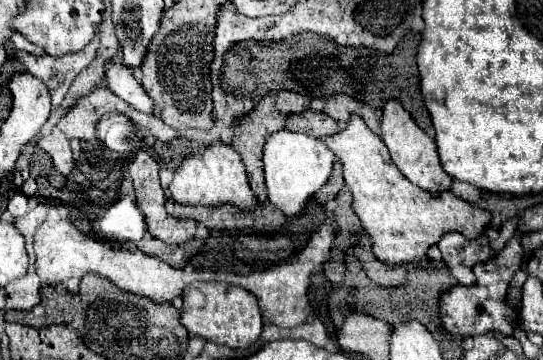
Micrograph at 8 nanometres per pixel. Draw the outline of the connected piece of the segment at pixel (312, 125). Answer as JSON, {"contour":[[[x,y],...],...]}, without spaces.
{"contour":[[[303,111],[303,113],[291,113],[287,115],[287,129],[289,131],[297,131],[297,133],[305,133],[305,135],[311,135],[311,137],[327,137],[327,135],[333,135],[335,131],[339,131],[337,123],[321,113],[321,111]]]}

